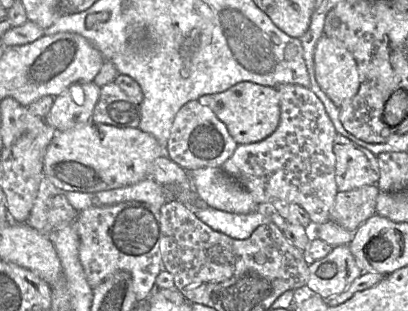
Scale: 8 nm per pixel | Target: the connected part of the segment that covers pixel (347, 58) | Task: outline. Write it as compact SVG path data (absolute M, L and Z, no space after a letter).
M322 35L314 49L317 83L339 108L359 89L357 64L352 54L337 40Z

